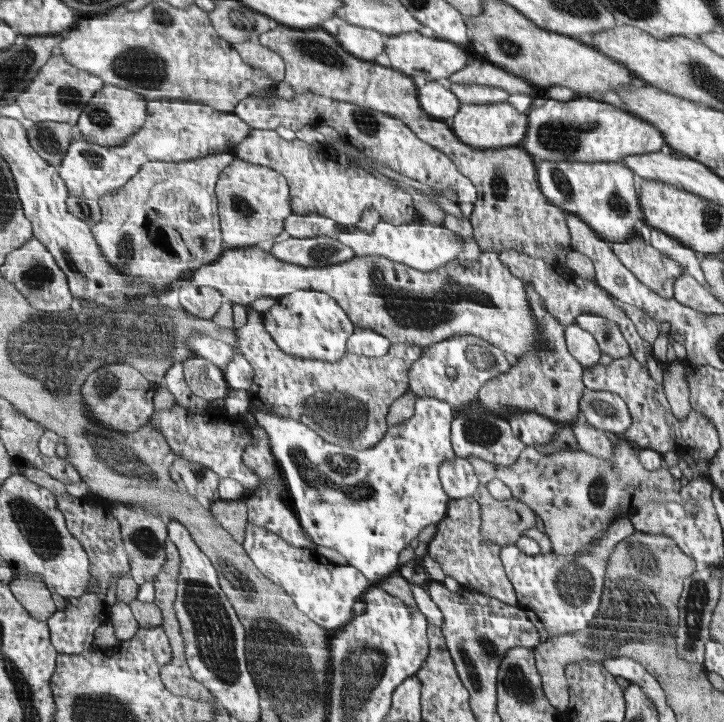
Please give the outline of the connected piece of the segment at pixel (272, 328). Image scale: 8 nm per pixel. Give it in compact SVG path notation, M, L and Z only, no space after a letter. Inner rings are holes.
M307 290L282 296L263 316L265 329L283 352L325 362L339 362L348 353L348 340L357 330L335 297L325 292Z

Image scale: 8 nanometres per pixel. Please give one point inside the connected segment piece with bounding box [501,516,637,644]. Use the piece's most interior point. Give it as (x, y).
(562, 594)

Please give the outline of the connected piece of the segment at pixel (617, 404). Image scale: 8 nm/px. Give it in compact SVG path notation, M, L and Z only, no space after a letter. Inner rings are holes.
M587 389L580 400L580 410L597 429L624 436L633 426L634 415L627 401L610 391Z

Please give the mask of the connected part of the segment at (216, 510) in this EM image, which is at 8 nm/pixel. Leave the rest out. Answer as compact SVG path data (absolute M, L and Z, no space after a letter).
M219 498L208 503L216 522L231 533L237 542L245 541L247 536L248 504L246 499L225 500Z

